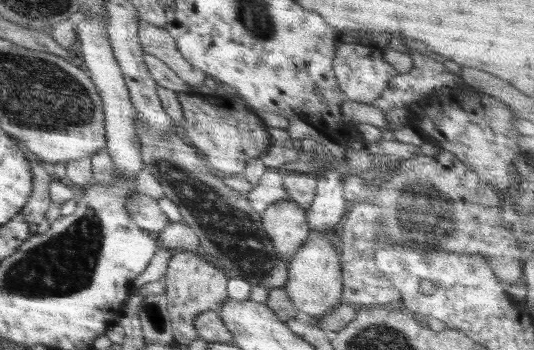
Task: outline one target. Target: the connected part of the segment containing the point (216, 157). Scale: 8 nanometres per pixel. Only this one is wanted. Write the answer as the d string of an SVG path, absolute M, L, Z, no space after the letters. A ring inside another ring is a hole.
M195 92L176 93L181 104L186 136L206 162L224 174L240 174L251 158L259 158L270 146L267 127L247 104L218 93L215 96Z

